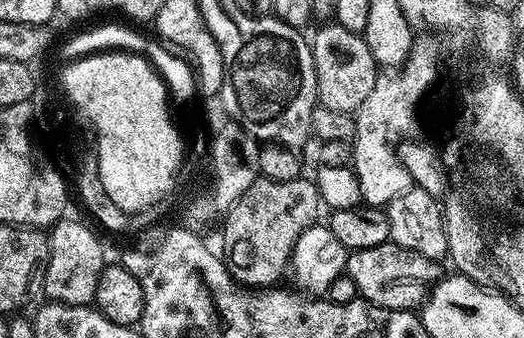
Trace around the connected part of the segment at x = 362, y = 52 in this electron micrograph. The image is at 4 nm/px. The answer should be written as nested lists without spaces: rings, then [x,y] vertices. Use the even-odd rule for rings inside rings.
[[[338,24],[330,25],[321,27],[309,38],[317,72],[318,105],[354,114],[361,104],[365,104],[369,92],[373,92],[381,76],[381,68],[373,60],[373,52],[369,52],[369,44],[365,44],[362,34],[349,32],[349,28]]]

